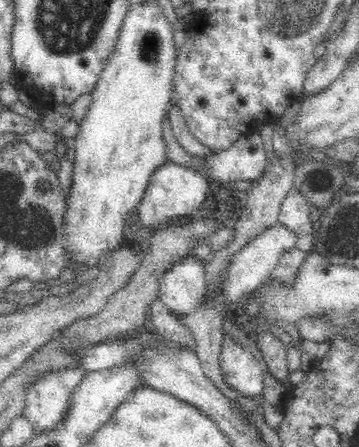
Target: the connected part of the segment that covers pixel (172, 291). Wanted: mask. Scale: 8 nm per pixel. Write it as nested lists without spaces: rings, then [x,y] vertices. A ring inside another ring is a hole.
[[[187,255],[164,273],[157,297],[172,314],[180,317],[198,308],[206,291],[205,267],[196,257]]]

